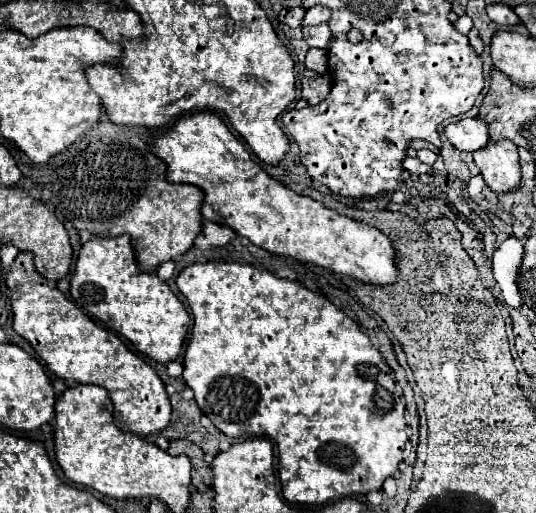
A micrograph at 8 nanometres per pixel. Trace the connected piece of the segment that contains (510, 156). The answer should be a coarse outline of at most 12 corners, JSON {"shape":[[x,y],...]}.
{"shape":[[489,140],[473,158],[491,190],[519,184],[511,140]]}

